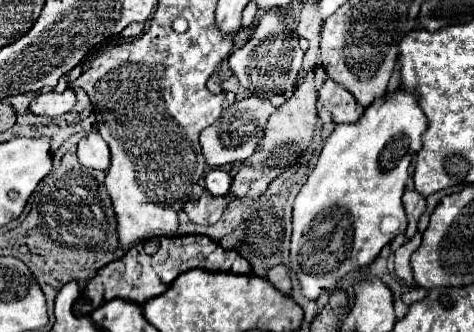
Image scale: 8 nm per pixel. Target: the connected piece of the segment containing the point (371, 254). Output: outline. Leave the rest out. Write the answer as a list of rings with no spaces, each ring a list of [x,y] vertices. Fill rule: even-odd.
[[[400,89],[400,91],[396,91],[392,97],[382,97],[382,99],[376,99],[370,107],[366,107],[366,111],[364,111],[364,115],[362,115],[362,119],[360,119],[358,123],[354,123],[354,125],[336,125],[336,129],[330,133],[330,137],[326,139],[326,143],[324,143],[324,147],[322,147],[322,153],[320,153],[320,157],[318,157],[318,163],[316,163],[314,171],[310,173],[308,181],[304,183],[304,187],[300,189],[300,193],[298,193],[298,195],[296,195],[296,199],[294,199],[294,211],[292,211],[292,215],[294,215],[294,217],[292,217],[290,269],[296,273],[298,283],[300,283],[300,289],[302,289],[302,295],[304,295],[306,299],[316,301],[316,299],[318,299],[318,297],[322,297],[324,293],[332,291],[332,289],[336,287],[336,283],[338,283],[344,275],[348,275],[350,271],[356,271],[356,269],[368,267],[368,265],[370,265],[370,263],[378,257],[380,249],[396,237],[396,233],[404,233],[404,231],[406,231],[406,213],[404,213],[404,205],[402,205],[402,193],[404,193],[406,179],[408,179],[410,159],[412,159],[412,155],[416,155],[416,153],[420,151],[420,147],[422,147],[420,135],[422,135],[424,131],[426,131],[426,117],[422,115],[422,111],[420,111],[420,107],[418,107],[418,103],[416,103],[414,95],[410,95],[410,93],[406,93],[406,91],[402,91],[402,89]],[[384,217],[394,217],[394,219],[398,219],[398,221],[400,221],[398,231],[394,231],[392,235],[382,233],[380,223],[382,223],[382,219],[384,219]]]

